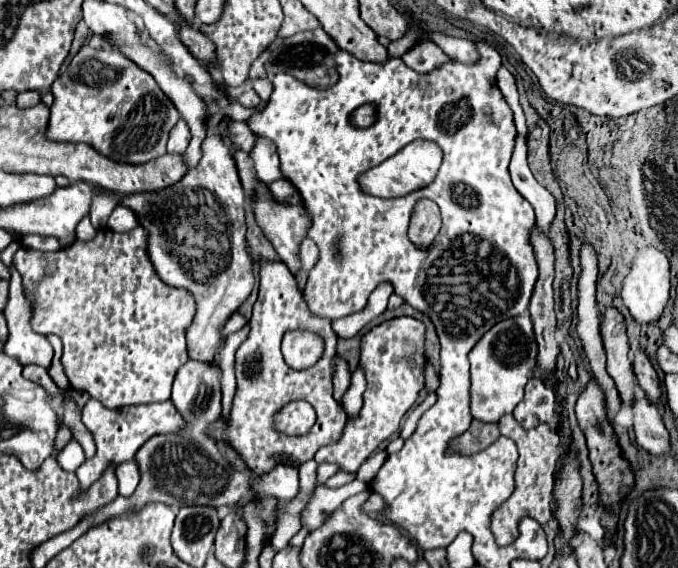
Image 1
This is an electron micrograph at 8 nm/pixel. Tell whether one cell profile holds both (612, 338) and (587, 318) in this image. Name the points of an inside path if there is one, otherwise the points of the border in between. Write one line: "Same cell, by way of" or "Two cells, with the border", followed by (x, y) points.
Two cells, with the border (601, 310), (600, 333), (606, 352), (606, 369), (613, 382), (615, 382), (622, 405)

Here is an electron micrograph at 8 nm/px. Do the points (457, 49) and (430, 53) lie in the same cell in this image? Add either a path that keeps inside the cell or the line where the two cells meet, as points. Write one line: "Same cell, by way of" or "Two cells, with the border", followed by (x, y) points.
Two cells, with the border (431, 40), (435, 44), (438, 44), (443, 49), (443, 52), (446, 52), (452, 58), (452, 60)

